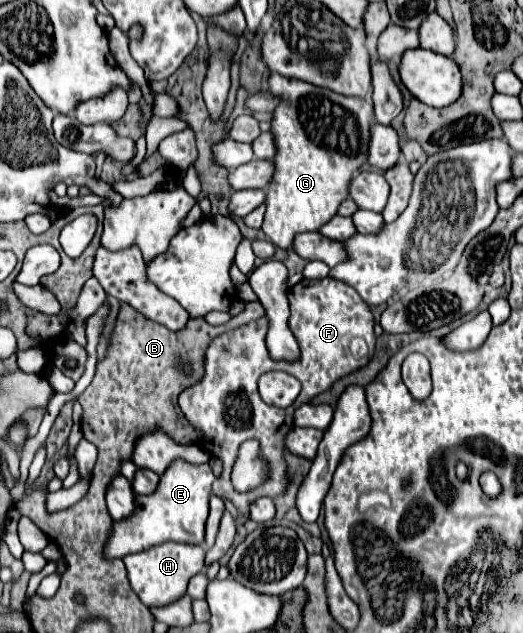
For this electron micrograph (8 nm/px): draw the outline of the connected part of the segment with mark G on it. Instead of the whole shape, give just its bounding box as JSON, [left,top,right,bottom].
[263,73,373,249]

